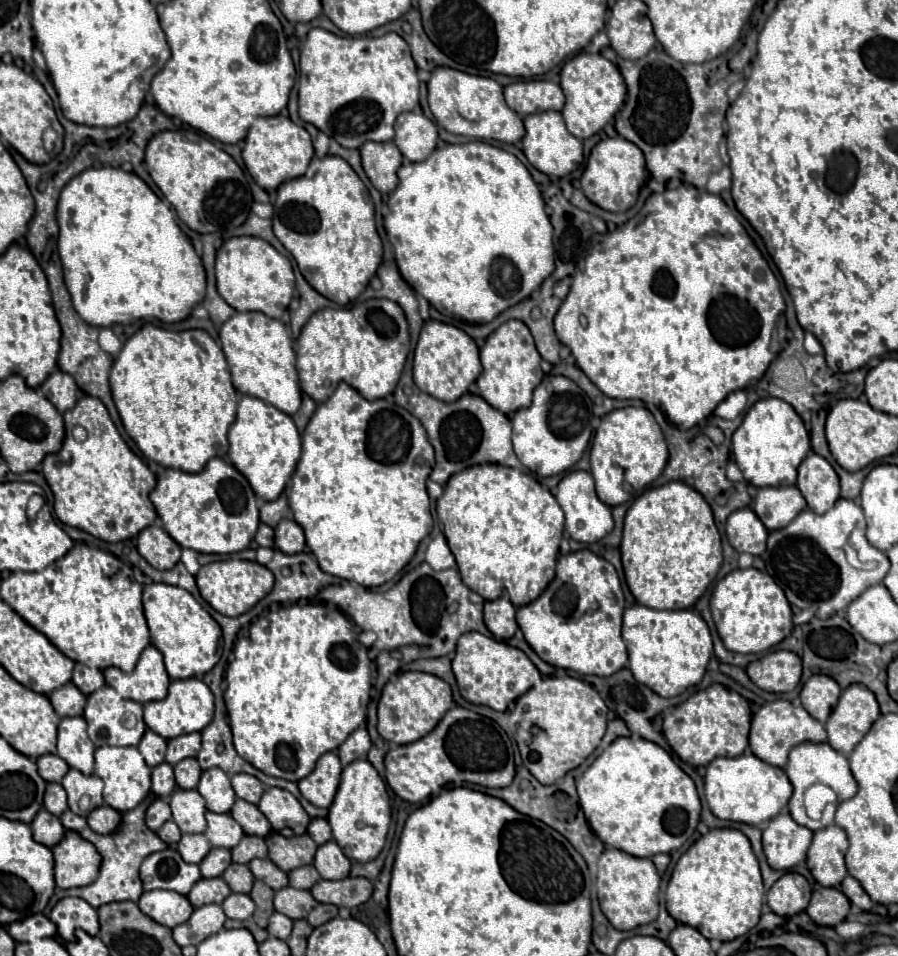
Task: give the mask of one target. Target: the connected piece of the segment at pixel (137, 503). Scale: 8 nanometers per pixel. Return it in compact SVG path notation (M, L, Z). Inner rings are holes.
M82 395L74 409L64 413L64 425L66 437L60 451L46 455L42 465L42 473L54 493L56 517L66 525L78 527L110 543L132 539L144 527L152 525L156 509L148 495L156 485L156 477L120 437L102 401L98 401L98 397ZM74 425L82 425L88 431L86 441L74 441L70 435Z

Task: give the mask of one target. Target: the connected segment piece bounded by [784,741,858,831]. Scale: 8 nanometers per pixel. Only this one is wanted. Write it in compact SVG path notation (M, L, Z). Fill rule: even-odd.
M804 741L804 743L796 745L796 747L790 751L790 757L788 757L788 763L786 763L784 771L786 771L786 775L788 775L788 779L790 779L792 787L794 787L794 793L792 793L790 801L788 801L790 815L792 815L792 819L794 819L796 823L800 823L800 825L804 825L804 827L808 827L808 829L812 829L812 831L818 831L818 829L824 829L824 827L832 825L832 823L834 823L834 811L836 811L836 807L826 807L826 811L824 811L824 815L822 815L820 821L812 821L808 815L804 815L802 795L804 795L804 791L806 791L810 785L814 785L814 783L824 783L824 785L828 785L830 789L836 791L838 801L850 799L850 797L854 797L856 791L858 791L858 783L856 783L850 767L848 767L846 755L838 753L838 751L832 749L828 743L810 743L810 741Z

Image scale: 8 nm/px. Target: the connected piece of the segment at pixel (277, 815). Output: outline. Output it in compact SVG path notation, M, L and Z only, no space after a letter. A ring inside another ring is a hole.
M268 787L258 803L258 809L266 815L272 829L284 837L294 837L306 833L308 813L300 801L286 789Z

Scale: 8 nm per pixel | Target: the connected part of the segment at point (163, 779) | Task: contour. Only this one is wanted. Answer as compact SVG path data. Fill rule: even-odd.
M166 763L156 765L152 769L152 791L156 795L166 797L166 795L170 795L174 791L174 787L176 787L176 781L174 781L172 765L166 765Z

